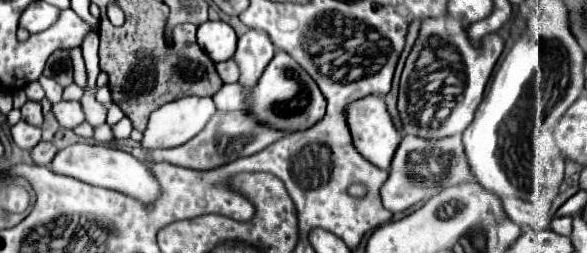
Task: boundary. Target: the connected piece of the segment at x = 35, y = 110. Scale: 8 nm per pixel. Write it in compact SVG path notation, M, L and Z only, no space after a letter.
M28 100L20 108L20 112L22 112L22 120L26 120L26 122L30 122L34 126L42 126L42 106L40 106L40 102Z

